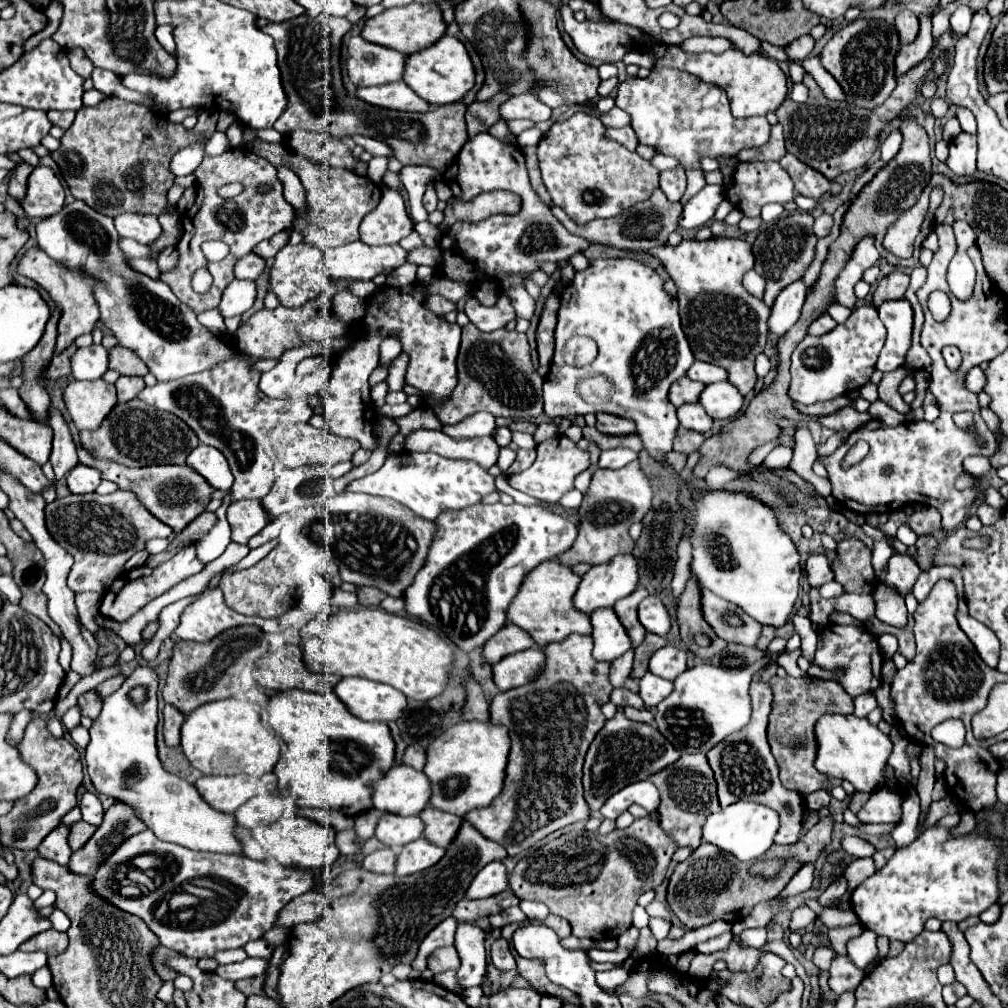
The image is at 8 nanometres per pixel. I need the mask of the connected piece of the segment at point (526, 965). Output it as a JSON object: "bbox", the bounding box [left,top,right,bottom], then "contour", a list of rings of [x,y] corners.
{"bbox":[511,944,575,1000],"contour":[[[511,944],[511,954],[513,958],[517,960],[517,972],[529,982],[531,988],[535,988],[539,994],[545,994],[545,996],[557,996],[557,998],[563,998],[563,1000],[571,1000],[575,994],[571,994],[567,988],[561,988],[557,984],[553,984],[547,976],[545,976],[545,968],[543,968],[543,962],[539,960],[525,960],[521,956],[515,954],[513,944]]]}

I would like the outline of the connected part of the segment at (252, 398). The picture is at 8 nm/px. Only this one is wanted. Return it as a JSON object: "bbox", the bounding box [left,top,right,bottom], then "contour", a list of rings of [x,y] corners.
{"bbox":[137,354,311,500],"contour":[[[237,354],[237,360],[225,360],[225,364],[217,364],[217,368],[209,368],[205,372],[183,376],[177,380],[157,382],[155,386],[143,388],[137,398],[141,402],[155,406],[157,410],[173,412],[179,416],[195,434],[197,438],[207,444],[221,450],[231,466],[231,472],[235,476],[231,498],[233,500],[245,500],[245,498],[261,498],[265,496],[273,482],[273,462],[267,458],[263,450],[265,432],[275,428],[277,424],[287,422],[305,422],[311,418],[311,410],[301,408],[293,400],[271,400],[259,390],[261,372],[251,370],[251,360],[241,360],[241,354]]]}

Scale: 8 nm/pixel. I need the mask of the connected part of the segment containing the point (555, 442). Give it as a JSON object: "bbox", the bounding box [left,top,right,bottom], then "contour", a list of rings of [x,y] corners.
{"bbox":[509,436,589,502],"contour":[[[555,436],[551,440],[545,440],[537,444],[537,460],[531,468],[527,468],[521,474],[513,474],[509,478],[509,484],[533,498],[545,500],[545,502],[559,502],[559,498],[573,488],[573,480],[577,474],[587,470],[589,464],[589,452],[581,450],[575,442],[571,442],[567,436]]]}

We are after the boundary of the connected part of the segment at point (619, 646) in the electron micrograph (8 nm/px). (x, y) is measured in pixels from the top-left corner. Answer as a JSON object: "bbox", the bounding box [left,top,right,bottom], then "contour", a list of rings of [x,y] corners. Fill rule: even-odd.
{"bbox":[591,608,631,662],"contour":[[[597,608],[597,612],[591,614],[593,622],[593,658],[611,662],[619,656],[623,656],[631,648],[629,634],[625,632],[625,626],[621,624],[619,616],[613,608]]]}

